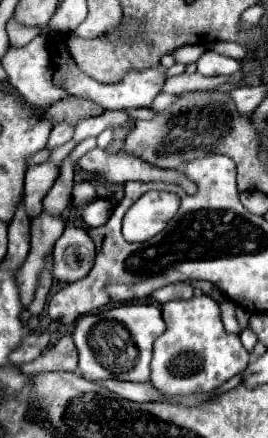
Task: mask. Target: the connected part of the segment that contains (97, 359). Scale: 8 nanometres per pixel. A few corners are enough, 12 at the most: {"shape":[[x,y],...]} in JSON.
{"shape":[[154,304],[84,314],[80,374],[150,380],[164,332]]}

